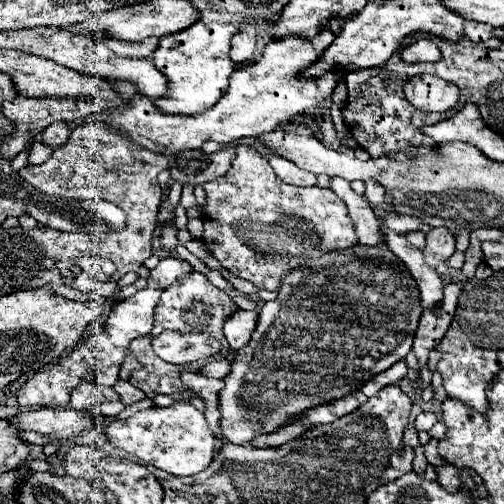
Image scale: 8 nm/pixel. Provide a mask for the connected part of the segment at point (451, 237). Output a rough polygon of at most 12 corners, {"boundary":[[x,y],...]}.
{"boundary":[[449,228],[427,232],[423,254],[431,268],[455,250],[455,234]]}

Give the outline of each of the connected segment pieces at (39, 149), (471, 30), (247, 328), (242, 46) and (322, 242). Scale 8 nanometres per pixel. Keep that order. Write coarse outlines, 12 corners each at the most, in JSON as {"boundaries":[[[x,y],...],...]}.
{"boundaries":[[[37,140],[29,152],[29,164],[41,164],[51,156],[43,140]],[[473,22],[465,26],[465,36],[485,42],[493,34],[489,24]],[[237,308],[225,320],[233,352],[249,342],[257,324],[255,310]],[[255,32],[233,36],[231,60],[241,68],[255,52]],[[241,144],[203,186],[203,242],[257,288],[357,244],[329,188]]]}

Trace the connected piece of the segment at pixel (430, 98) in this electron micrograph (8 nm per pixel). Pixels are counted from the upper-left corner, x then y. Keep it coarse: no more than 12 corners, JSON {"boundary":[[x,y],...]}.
{"boundary":[[429,74],[409,78],[403,92],[415,108],[447,112],[455,84]]}

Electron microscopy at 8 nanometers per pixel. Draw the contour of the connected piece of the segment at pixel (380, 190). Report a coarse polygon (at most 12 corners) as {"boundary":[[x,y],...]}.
{"boundary":[[377,180],[365,182],[365,198],[375,208],[385,200],[385,188]]}

